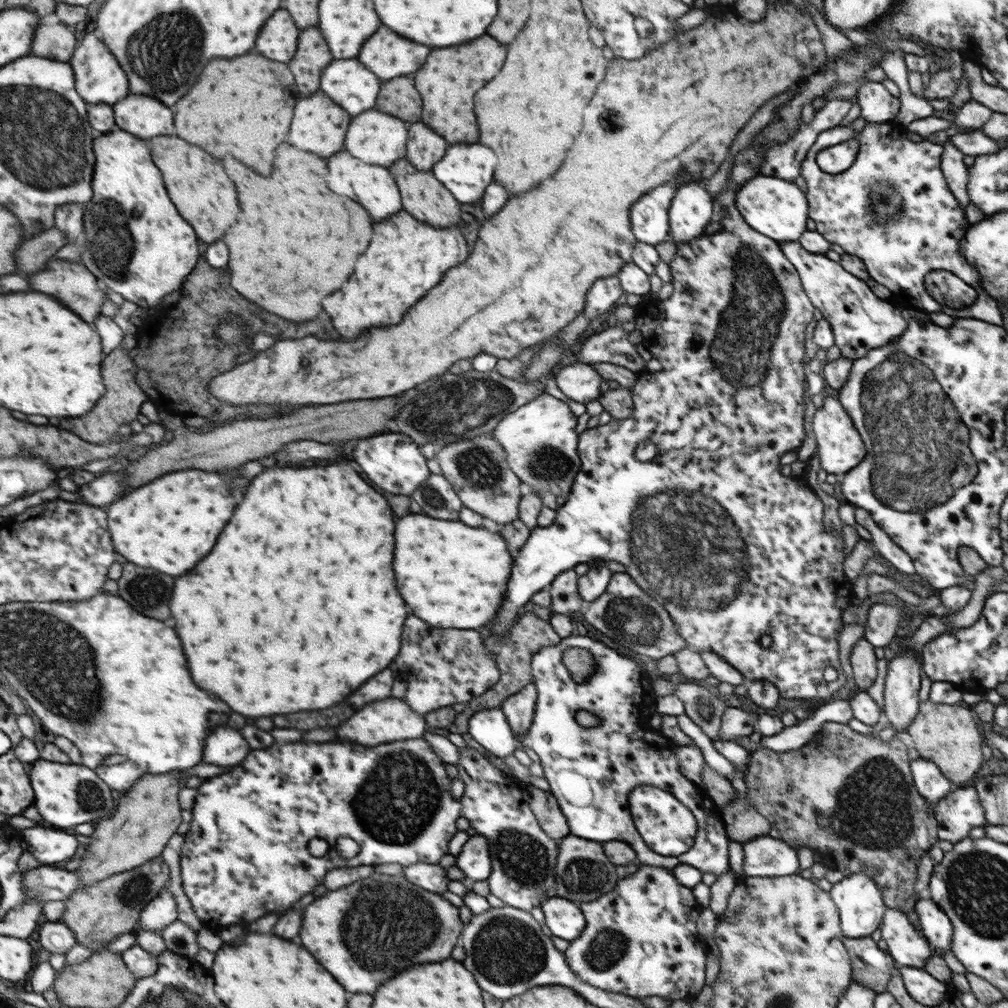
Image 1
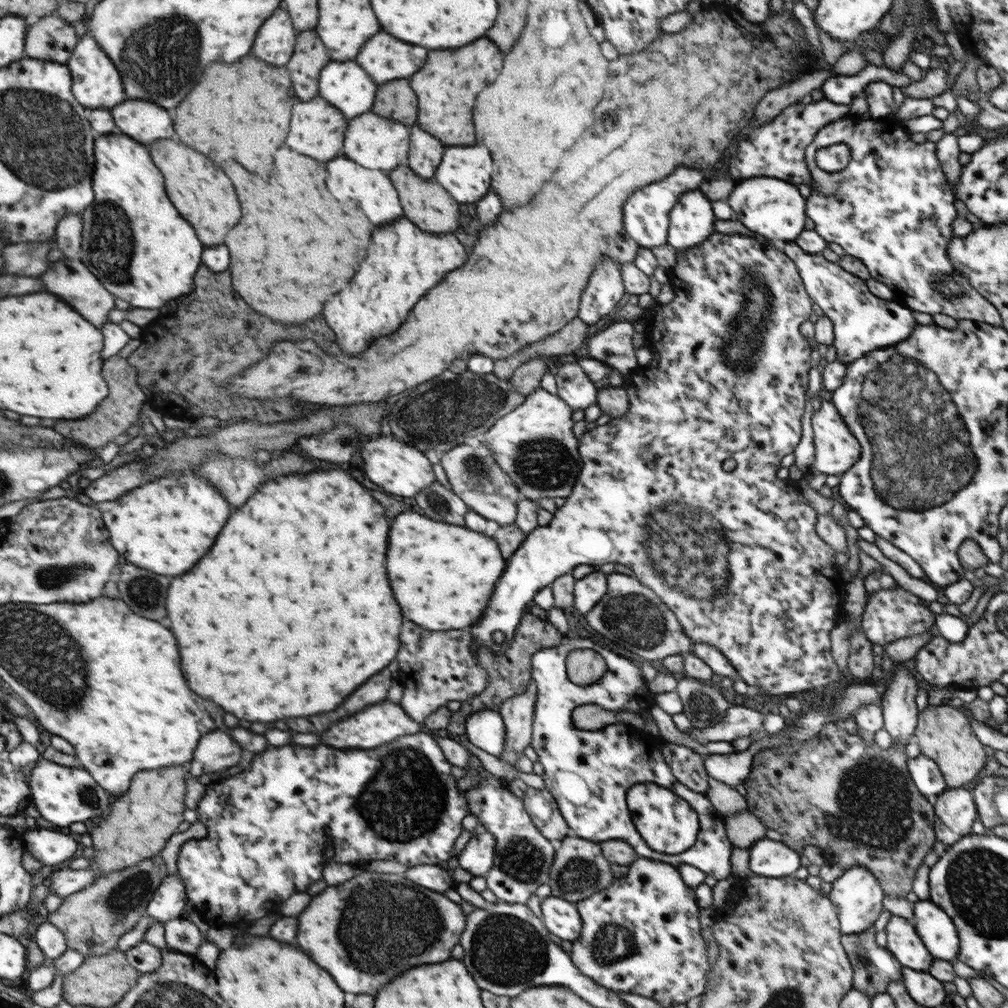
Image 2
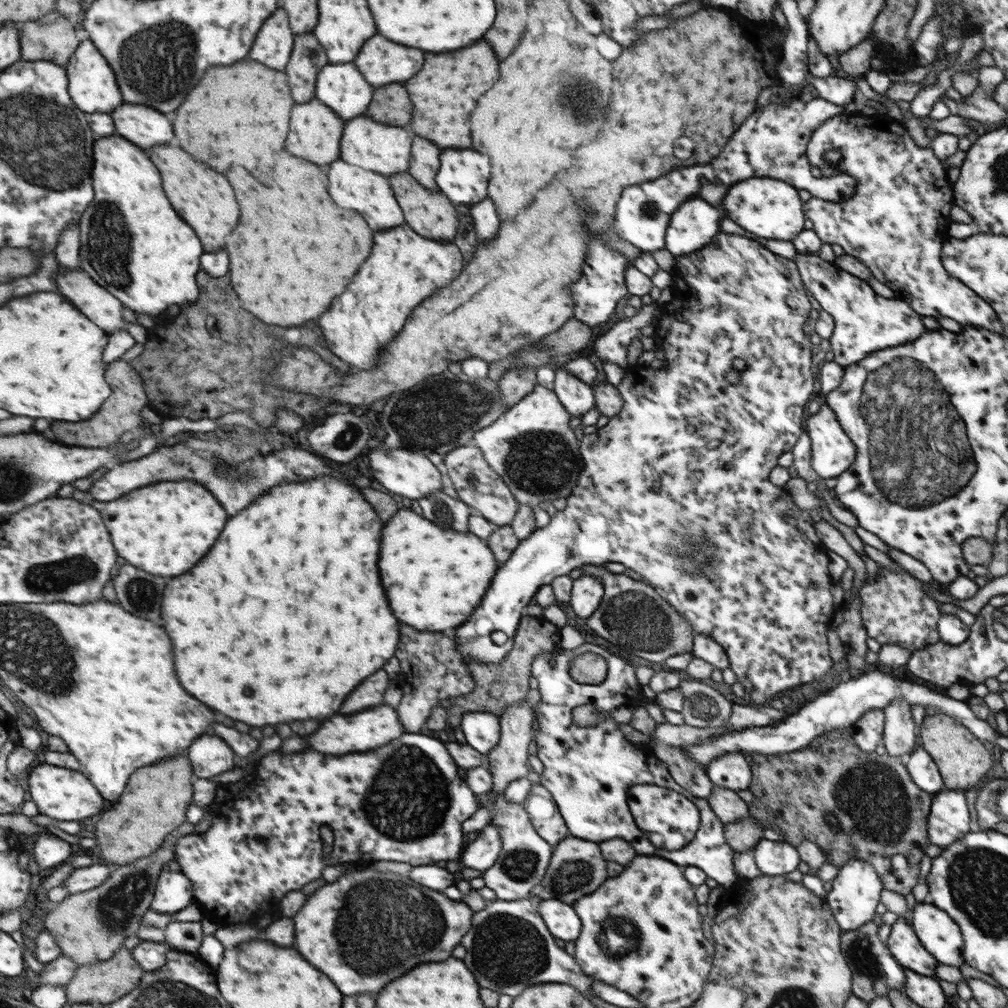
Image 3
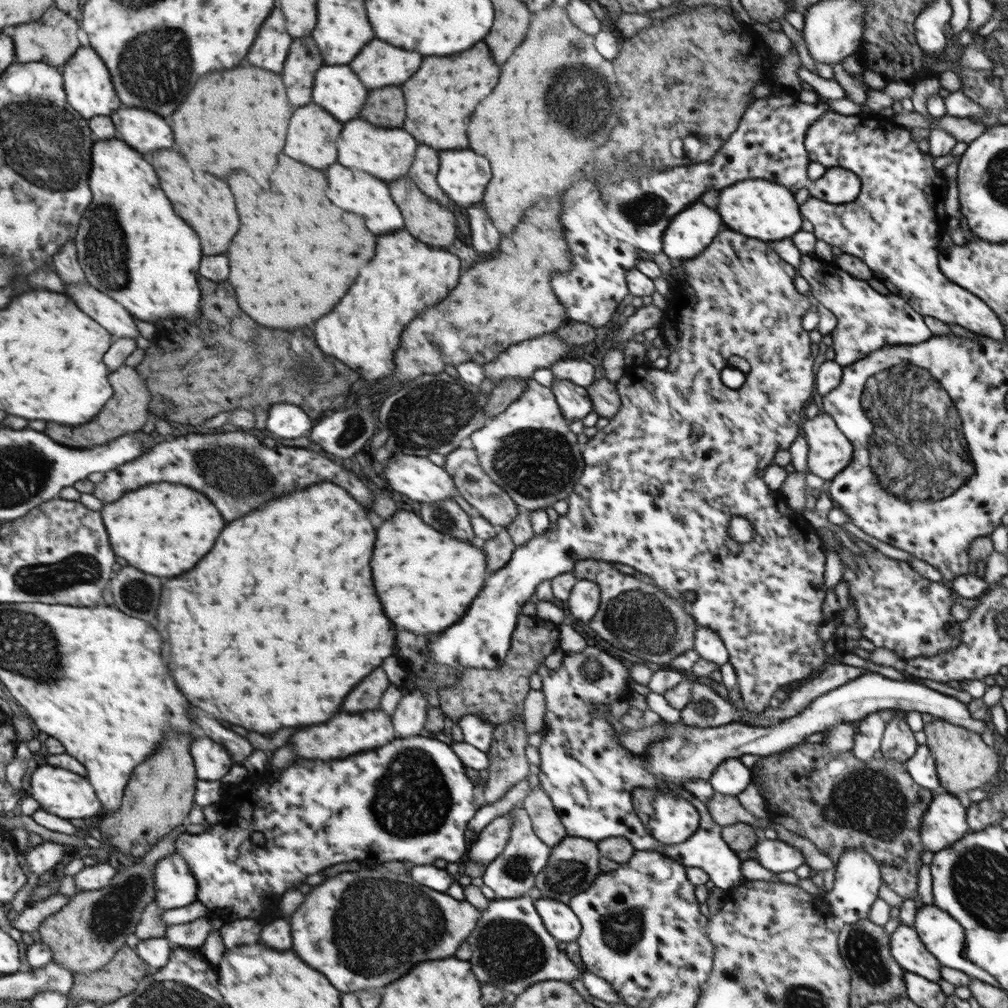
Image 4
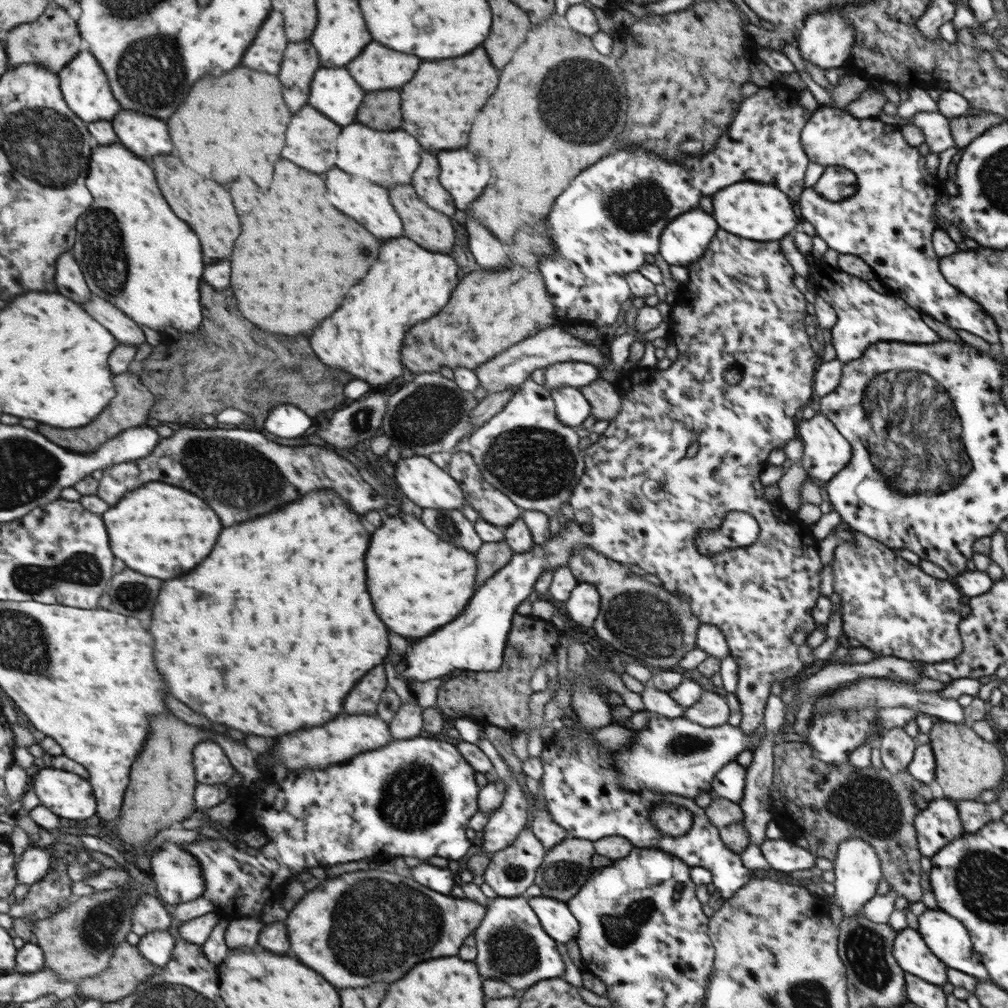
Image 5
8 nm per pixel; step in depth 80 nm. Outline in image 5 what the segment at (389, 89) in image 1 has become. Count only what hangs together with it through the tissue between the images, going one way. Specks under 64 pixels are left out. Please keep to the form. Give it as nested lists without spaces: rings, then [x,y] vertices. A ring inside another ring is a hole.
[[[369,92],[367,100],[363,100],[363,108],[359,108],[359,120],[369,128],[379,131],[392,131],[401,124],[399,112],[399,92]]]

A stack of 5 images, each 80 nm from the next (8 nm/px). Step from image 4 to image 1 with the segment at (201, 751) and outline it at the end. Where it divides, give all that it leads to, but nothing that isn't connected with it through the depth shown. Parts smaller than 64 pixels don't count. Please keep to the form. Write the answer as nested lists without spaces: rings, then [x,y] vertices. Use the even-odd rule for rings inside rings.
[[[219,728],[207,738],[205,760],[207,764],[230,766],[241,764],[253,750],[239,730]]]

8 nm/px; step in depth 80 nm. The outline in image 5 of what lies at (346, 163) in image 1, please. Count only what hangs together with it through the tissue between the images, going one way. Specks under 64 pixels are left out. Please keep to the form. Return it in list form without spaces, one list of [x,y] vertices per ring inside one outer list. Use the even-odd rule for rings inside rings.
[[[333,168],[327,174],[327,184],[329,184],[327,186],[327,190],[329,190],[327,198],[331,200],[331,204],[335,204],[345,214],[349,214],[353,220],[359,220],[359,224],[367,224],[367,230],[373,236],[379,236],[383,240],[404,236],[405,229],[402,227],[401,219],[393,206],[389,204],[388,189],[381,188],[377,184],[371,184],[367,180],[353,180],[351,174],[347,174],[339,168]]]

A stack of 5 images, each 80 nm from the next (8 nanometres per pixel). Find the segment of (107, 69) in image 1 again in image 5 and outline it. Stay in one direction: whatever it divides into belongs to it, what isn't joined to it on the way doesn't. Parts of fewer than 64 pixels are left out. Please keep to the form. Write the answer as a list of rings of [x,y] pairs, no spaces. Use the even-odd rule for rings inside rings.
[[[84,49],[60,72],[62,91],[68,105],[83,118],[85,122],[98,120],[112,121],[123,110],[122,104],[113,96],[112,86],[99,59],[89,50]]]

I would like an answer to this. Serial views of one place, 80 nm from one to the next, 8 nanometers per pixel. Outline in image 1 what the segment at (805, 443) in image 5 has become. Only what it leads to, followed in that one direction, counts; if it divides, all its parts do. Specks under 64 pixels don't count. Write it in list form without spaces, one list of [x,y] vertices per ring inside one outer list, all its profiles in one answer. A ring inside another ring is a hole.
[[[833,396],[824,398],[823,405],[815,410],[810,419],[810,428],[816,441],[819,466],[825,470],[826,474],[844,475],[851,468],[857,467],[865,458],[866,448],[863,445],[862,438],[859,437],[854,421],[847,416],[846,410],[839,404],[837,398],[833,398]]]

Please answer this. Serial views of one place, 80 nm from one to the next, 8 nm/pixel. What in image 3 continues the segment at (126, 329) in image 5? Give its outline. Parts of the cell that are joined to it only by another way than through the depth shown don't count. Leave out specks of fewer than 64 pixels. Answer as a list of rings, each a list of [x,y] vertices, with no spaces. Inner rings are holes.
[[[61,268],[57,276],[59,292],[63,292],[81,312],[87,312],[95,324],[107,332],[125,331],[129,322],[123,318],[124,304],[109,290],[101,288],[85,270]]]

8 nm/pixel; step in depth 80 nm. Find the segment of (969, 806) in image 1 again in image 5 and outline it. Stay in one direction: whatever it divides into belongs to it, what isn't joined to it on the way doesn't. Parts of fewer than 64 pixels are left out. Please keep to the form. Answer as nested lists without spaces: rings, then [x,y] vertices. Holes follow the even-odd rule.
[[[945,797],[933,799],[927,808],[918,812],[914,827],[919,853],[927,859],[946,847],[946,844],[958,839],[965,831],[958,803]]]

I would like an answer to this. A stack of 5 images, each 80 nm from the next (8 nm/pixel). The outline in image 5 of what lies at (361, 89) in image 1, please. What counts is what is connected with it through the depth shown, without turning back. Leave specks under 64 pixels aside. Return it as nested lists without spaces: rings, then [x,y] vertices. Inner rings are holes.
[[[321,68],[311,86],[311,106],[331,116],[337,124],[349,126],[355,120],[363,90],[355,84],[347,68]]]

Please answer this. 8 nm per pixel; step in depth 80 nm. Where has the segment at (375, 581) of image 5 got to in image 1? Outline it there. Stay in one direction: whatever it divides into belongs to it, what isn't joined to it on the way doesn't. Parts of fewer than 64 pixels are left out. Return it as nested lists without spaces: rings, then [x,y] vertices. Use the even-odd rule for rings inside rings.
[[[407,514],[395,524],[395,580],[399,580],[399,592],[403,592],[403,600],[407,600],[411,614],[427,620],[433,628],[484,630],[497,614],[505,594],[511,562],[514,562],[514,554],[509,552],[506,540],[497,532],[469,528],[461,522]]]

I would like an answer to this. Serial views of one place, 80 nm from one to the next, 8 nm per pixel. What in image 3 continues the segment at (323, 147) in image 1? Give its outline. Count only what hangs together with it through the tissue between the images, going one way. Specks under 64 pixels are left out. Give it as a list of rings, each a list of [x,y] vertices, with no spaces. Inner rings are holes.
[[[317,98],[311,104],[297,104],[291,120],[291,136],[287,140],[287,150],[295,156],[307,158],[315,164],[331,164],[341,156],[341,138],[345,130],[345,120]]]

